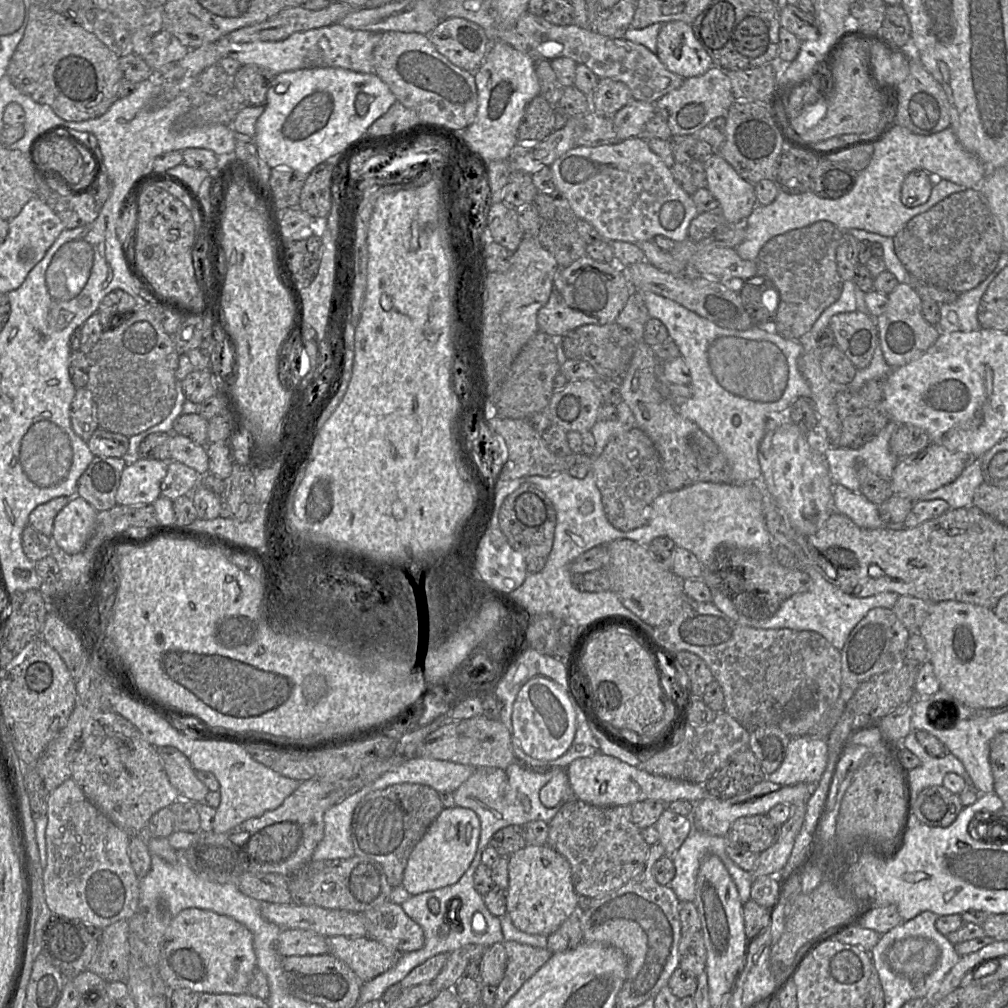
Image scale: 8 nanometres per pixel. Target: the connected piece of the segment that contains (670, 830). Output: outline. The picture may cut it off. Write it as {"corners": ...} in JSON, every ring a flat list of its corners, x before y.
{"corners":[[666,807,655,827,659,833,659,843,666,855,673,855,683,844,691,830,691,818,676,814]]}

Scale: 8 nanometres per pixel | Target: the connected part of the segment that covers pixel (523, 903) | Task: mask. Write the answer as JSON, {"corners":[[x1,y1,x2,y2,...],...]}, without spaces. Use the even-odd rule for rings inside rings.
{"corners":[[526,845,509,857,507,914,515,927,528,934,549,936,572,914,578,913,578,894,572,884,571,866,546,845]]}

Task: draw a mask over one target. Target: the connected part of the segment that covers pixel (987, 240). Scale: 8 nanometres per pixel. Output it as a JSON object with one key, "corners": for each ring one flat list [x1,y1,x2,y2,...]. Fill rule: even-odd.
{"corners":[[967,188,913,217,893,238,894,250,910,276,934,287,965,293,995,269,1002,252,1002,227,978,189]]}

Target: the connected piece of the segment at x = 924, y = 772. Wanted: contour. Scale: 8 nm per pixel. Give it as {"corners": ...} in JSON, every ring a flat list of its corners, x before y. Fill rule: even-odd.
{"corners":[[914,731,908,734,900,743,921,762,920,766,909,770,912,804,923,789,942,786,943,779,948,773,961,776,966,781,966,788,973,788,972,781,962,762,954,755,950,753,943,757,929,755,917,741]]}

